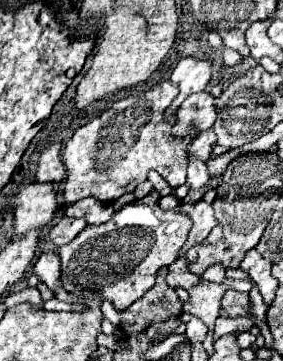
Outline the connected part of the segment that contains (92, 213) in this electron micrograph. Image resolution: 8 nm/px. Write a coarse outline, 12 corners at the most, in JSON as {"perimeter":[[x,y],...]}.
{"perimeter":[[95,198],[65,206],[65,216],[87,224],[107,222],[113,214],[109,202]]}

